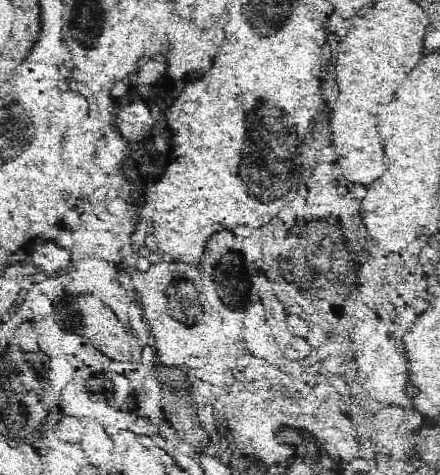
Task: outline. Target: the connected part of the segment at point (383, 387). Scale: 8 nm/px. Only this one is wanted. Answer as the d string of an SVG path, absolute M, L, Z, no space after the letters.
M366 317L356 323L352 331L352 353L356 359L356 367L362 379L362 385L366 393L378 401L378 403L390 403L390 405L406 405L406 381L408 381L408 369L406 369L406 357L394 349L390 339L376 329L376 319Z

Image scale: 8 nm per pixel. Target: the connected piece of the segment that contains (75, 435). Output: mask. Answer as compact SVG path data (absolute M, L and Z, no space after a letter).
M62 417L62 419L58 421L56 435L58 435L62 441L78 443L78 441L82 439L82 421L76 419L76 417Z

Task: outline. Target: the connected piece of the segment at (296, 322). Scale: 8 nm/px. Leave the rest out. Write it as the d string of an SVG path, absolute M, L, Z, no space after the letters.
M290 315L290 331L292 331L292 335L296 335L296 337L306 337L308 325L304 323L304 319L300 319L300 317L296 317L296 315Z

